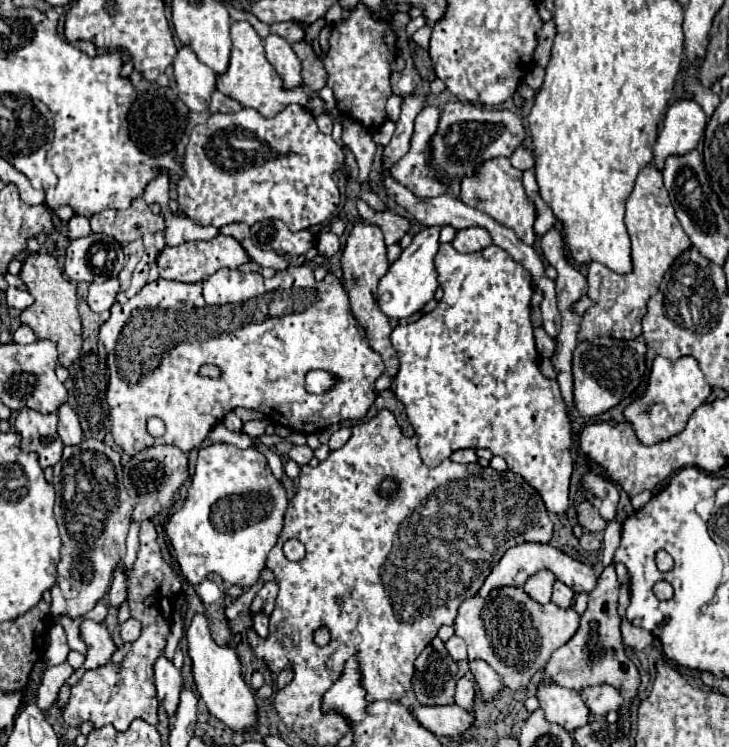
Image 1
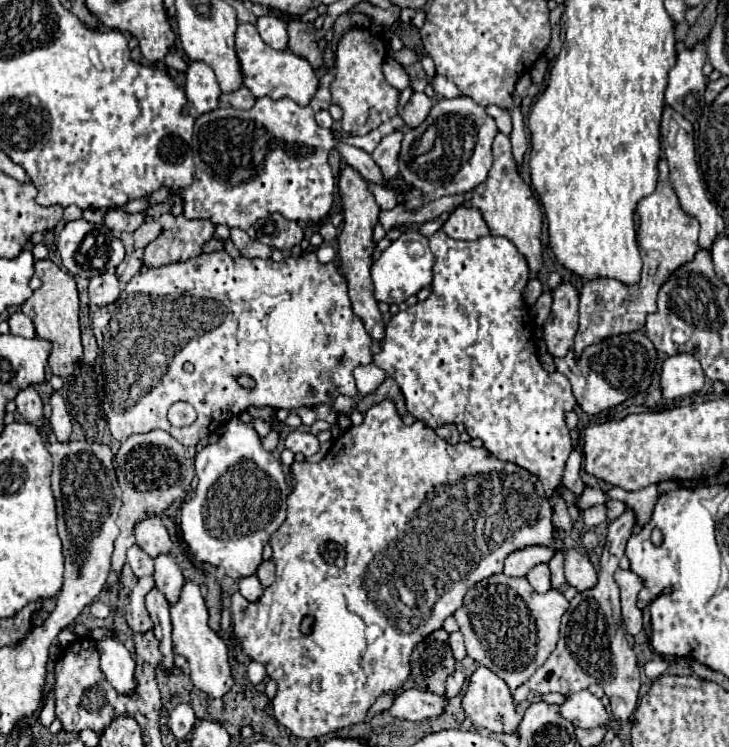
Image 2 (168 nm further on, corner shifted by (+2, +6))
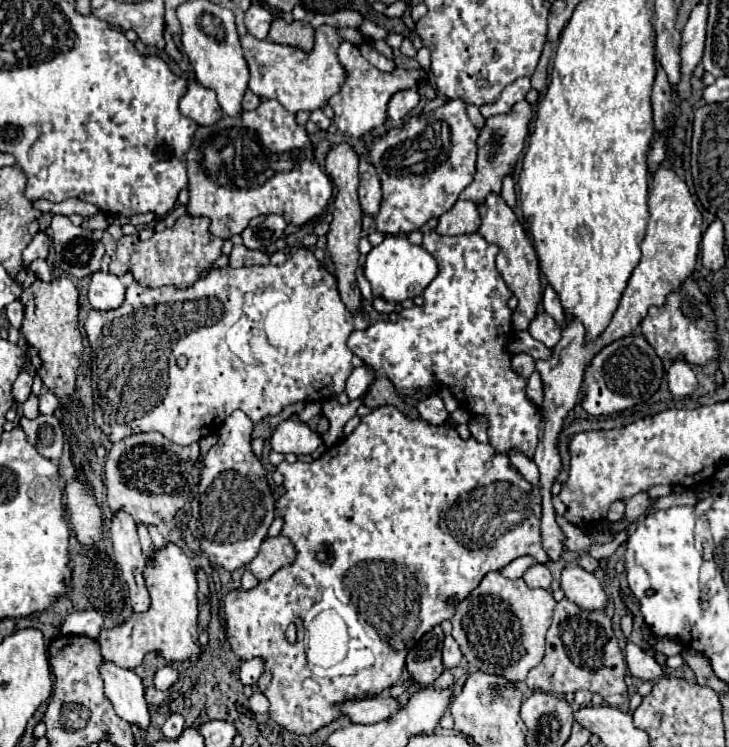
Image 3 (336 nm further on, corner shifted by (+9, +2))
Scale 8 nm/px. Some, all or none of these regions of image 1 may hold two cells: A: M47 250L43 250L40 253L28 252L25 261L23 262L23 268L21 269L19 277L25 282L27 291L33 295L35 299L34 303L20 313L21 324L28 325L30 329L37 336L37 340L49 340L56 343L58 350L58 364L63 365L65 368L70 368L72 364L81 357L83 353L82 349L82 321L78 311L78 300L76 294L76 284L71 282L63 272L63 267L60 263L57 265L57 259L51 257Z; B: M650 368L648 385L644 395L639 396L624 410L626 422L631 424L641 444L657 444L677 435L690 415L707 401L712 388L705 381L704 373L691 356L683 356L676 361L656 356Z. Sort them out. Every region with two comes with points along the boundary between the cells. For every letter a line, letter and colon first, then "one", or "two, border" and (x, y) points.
A: one
B: one

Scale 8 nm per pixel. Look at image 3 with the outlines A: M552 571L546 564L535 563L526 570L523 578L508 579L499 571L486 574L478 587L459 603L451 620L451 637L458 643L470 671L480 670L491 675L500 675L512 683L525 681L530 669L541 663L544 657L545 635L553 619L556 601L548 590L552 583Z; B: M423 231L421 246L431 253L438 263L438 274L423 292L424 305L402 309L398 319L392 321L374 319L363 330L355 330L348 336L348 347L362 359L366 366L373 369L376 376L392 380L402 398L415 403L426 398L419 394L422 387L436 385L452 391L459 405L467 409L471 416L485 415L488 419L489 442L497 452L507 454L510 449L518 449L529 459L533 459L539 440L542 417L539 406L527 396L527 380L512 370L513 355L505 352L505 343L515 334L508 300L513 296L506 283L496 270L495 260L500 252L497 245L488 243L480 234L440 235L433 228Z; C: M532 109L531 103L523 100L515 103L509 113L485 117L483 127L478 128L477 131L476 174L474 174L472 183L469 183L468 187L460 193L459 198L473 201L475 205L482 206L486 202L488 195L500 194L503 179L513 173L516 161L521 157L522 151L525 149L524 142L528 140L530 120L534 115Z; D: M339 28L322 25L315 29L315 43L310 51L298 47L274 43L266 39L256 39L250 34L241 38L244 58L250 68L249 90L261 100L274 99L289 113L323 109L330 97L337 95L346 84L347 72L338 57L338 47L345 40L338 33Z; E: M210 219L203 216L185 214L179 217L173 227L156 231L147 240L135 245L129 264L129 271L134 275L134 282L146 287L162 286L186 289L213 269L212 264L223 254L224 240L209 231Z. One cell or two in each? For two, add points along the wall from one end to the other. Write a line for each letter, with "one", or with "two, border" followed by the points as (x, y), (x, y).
A: two, border (523, 577), (523, 580), (529, 586), (547, 589)
B: one
C: one
D: one
E: one

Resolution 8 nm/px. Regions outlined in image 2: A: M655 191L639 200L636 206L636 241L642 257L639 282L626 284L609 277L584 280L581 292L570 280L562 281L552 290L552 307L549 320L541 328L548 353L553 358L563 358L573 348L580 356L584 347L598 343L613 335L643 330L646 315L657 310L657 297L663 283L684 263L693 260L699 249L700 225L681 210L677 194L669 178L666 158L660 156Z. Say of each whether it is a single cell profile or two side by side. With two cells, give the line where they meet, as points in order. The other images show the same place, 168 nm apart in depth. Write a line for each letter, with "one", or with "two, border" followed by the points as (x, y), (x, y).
A: two, border (580, 293), (577, 309), (578, 323), (572, 347)

